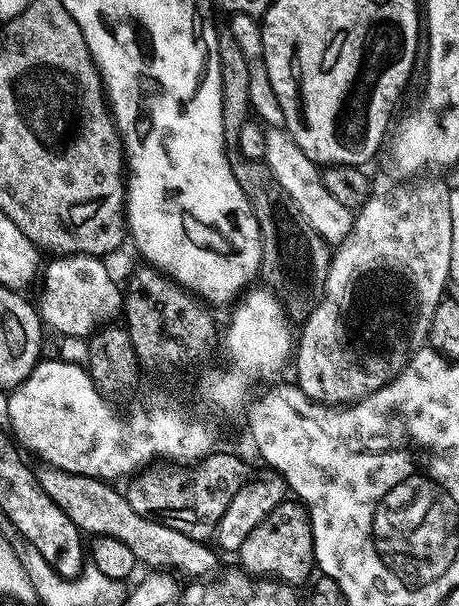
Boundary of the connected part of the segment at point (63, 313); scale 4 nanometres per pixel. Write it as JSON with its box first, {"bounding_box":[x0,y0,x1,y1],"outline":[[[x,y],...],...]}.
{"bounding_box":[37,255,125,338],"outline":[[[64,255],[52,258],[52,262],[43,271],[43,291],[37,301],[40,320],[48,328],[53,327],[60,336],[88,338],[102,326],[106,326],[119,313],[125,297],[113,279],[105,262],[98,256]]]}

